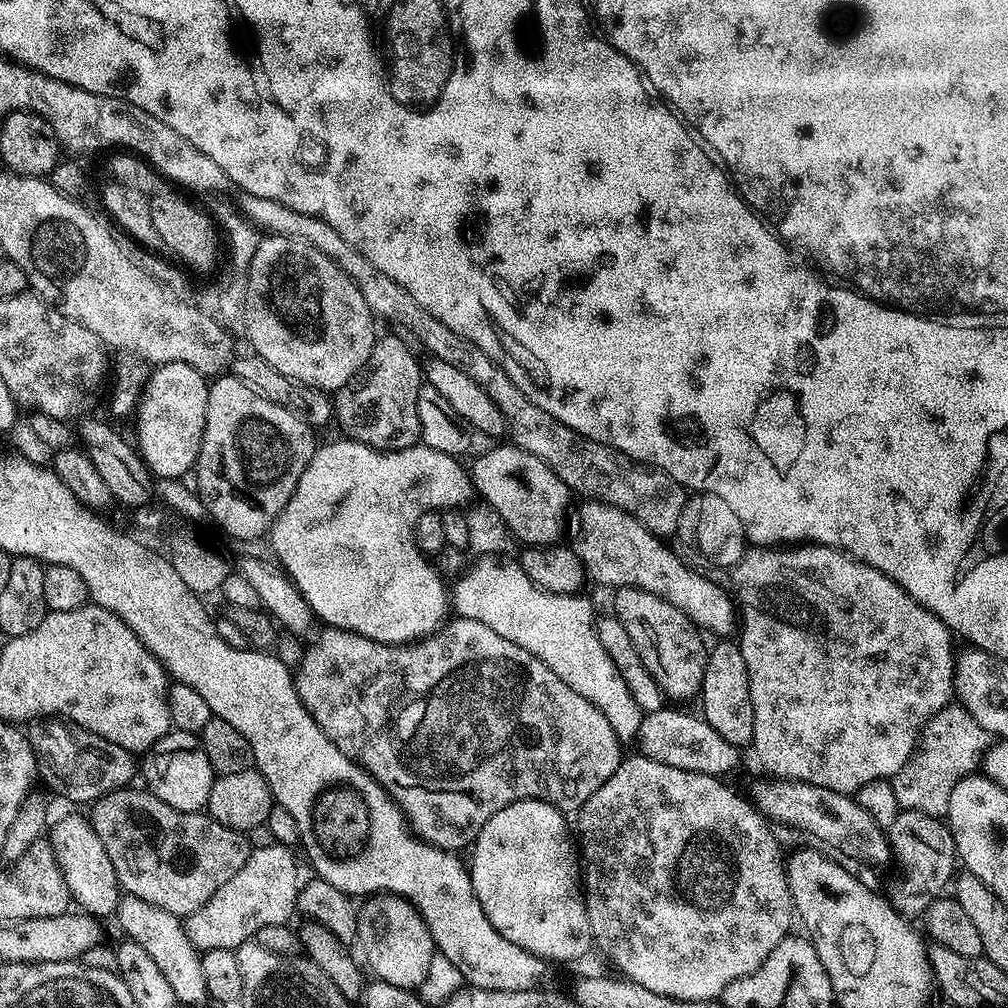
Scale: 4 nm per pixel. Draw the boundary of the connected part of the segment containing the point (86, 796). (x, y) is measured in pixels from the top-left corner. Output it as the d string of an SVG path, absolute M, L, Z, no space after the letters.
M45 718L33 723L26 732L34 750L39 779L45 780L54 791L76 804L87 805L115 788L126 788L138 776L138 760L122 746L114 746L106 738L85 728L78 728L60 718Z

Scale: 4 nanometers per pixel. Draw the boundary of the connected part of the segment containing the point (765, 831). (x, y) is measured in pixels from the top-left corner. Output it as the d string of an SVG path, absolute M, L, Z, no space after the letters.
M639 754L621 759L618 770L586 798L580 811L575 813L574 828L578 833L578 852L582 857L582 887L584 905L590 918L590 930L595 947L601 948L608 955L608 960L617 968L621 977L633 980L654 994L673 996L679 1000L714 1000L723 993L730 982L758 970L762 962L793 931L794 909L792 895L788 889L788 873L780 856L780 844L776 841L773 825L758 811L751 799L739 796L732 788L724 785L725 781L718 776L694 774L690 770L674 770L674 766L662 766Z

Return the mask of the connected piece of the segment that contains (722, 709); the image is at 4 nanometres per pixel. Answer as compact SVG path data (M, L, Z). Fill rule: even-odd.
M724 638L716 642L716 645L711 645L700 690L698 704L704 707L702 715L705 722L714 726L714 730L718 730L718 734L722 734L722 738L726 738L726 742L735 748L747 749L754 738L754 706L750 702L746 658L742 658L739 643Z

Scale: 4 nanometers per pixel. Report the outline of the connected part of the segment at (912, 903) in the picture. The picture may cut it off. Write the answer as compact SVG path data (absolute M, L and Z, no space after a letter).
M901 811L886 830L886 835L891 863L896 863L896 873L886 880L886 898L901 916L923 917L926 909L945 895L947 888L944 887L953 883L954 873L958 868L958 857L952 831L941 817Z

